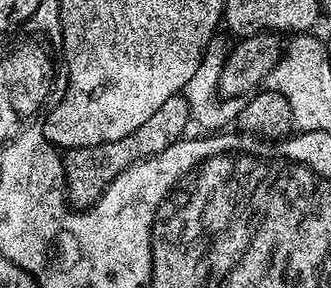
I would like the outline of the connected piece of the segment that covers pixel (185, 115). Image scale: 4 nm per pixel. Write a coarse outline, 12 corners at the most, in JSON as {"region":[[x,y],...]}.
{"region":[[170,97],[125,139],[66,150],[70,204],[90,209],[130,165],[165,151],[192,121]]}

